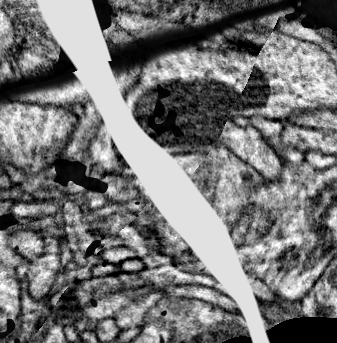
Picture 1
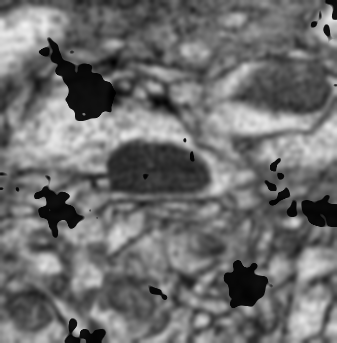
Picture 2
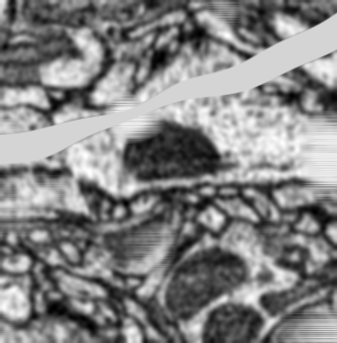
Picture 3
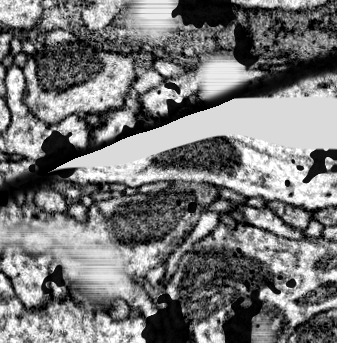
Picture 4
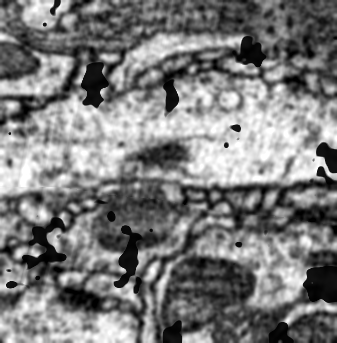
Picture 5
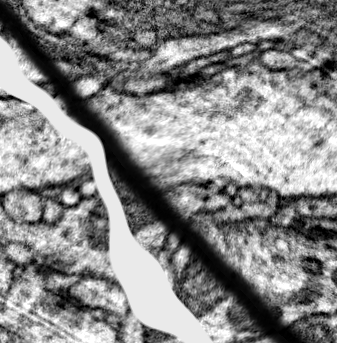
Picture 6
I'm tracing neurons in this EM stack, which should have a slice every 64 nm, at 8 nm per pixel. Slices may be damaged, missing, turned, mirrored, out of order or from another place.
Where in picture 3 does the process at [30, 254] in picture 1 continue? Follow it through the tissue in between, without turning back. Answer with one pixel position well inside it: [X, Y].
[73, 286]

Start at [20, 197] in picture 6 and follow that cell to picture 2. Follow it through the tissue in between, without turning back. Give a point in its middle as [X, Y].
[291, 223]

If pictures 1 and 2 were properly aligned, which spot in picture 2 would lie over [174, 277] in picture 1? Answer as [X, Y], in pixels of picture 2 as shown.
[168, 337]

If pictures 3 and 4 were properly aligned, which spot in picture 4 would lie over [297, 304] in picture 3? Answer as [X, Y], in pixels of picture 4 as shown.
[316, 305]

